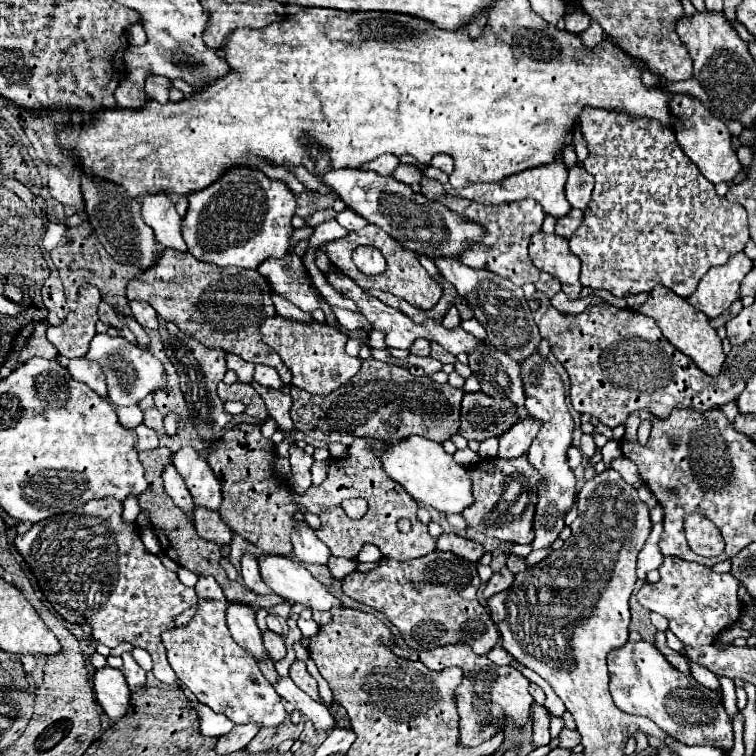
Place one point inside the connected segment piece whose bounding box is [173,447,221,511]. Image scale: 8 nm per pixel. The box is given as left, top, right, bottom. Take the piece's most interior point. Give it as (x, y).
(202, 484)

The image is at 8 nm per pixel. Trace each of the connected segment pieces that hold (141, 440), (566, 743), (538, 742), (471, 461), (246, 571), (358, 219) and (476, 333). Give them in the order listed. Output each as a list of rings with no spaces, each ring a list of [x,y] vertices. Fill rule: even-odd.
[[[139,425],[135,429],[137,433],[137,451],[143,451],[143,449],[155,449],[159,445],[159,437],[153,429],[149,429],[147,425]]]
[[[563,729],[559,739],[561,739],[559,747],[565,747],[565,749],[573,749],[575,745],[581,743],[581,735],[577,731],[571,731],[571,729]]]
[[[533,703],[533,747],[541,747],[541,745],[549,745],[551,735],[549,735],[549,715],[545,711],[543,705]]]
[[[466,447],[464,449],[459,449],[453,455],[453,458],[457,463],[464,467],[471,467],[476,465],[480,459],[480,456]]]
[[[245,553],[241,559],[241,577],[245,585],[257,595],[269,595],[269,587],[261,581],[261,573],[257,569],[257,557]]]
[[[345,209],[343,213],[339,213],[339,215],[337,215],[337,221],[339,221],[347,231],[361,229],[361,227],[367,225],[367,221],[365,221],[359,213],[355,213],[353,209]]]
[[[469,319],[469,321],[461,321],[461,329],[465,329],[467,333],[471,333],[475,339],[485,340],[487,333],[479,323],[477,319]]]

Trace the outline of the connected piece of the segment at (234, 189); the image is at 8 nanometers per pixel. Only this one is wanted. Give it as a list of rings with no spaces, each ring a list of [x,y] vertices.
[[[231,169],[209,185],[209,189],[189,195],[189,209],[183,217],[181,233],[187,251],[203,263],[257,269],[261,261],[283,257],[289,251],[295,207],[295,195],[285,183],[271,181],[257,169]]]

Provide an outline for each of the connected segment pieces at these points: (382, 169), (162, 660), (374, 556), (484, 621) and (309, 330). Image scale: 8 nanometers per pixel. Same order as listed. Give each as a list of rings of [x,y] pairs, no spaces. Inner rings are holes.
[[[381,155],[381,157],[369,161],[365,167],[361,165],[359,169],[363,169],[363,171],[375,171],[379,175],[391,175],[397,165],[399,165],[399,159],[395,155]]]
[[[93,499],[69,513],[39,521],[27,533],[17,535],[13,545],[23,555],[25,563],[37,579],[39,589],[55,613],[59,613],[69,623],[87,625],[93,639],[101,645],[113,649],[121,641],[127,641],[133,647],[145,649],[153,659],[153,675],[167,685],[179,683],[175,671],[169,667],[161,633],[175,627],[175,617],[179,613],[197,605],[197,593],[195,589],[185,587],[173,571],[165,569],[157,555],[145,551],[137,525],[123,519],[123,505],[117,503],[117,499]]]
[[[363,545],[363,549],[359,551],[359,555],[357,555],[357,561],[361,561],[361,563],[375,563],[375,561],[379,561],[383,555],[381,555],[381,551],[377,549],[377,547],[373,547],[373,545]]]
[[[441,551],[405,563],[385,557],[379,567],[367,573],[355,571],[343,579],[343,593],[381,611],[399,629],[407,647],[433,649],[447,643],[467,643],[477,655],[485,655],[495,647],[499,631],[489,611],[477,601],[477,589],[477,565]],[[431,571],[447,571],[447,585],[439,583]]]
[[[275,315],[265,319],[261,325],[261,339],[281,357],[281,361],[291,371],[291,385],[313,393],[313,395],[329,395],[333,389],[347,383],[361,369],[359,357],[349,357],[345,353],[345,343],[349,339],[347,333],[342,333],[326,323],[299,323]]]

